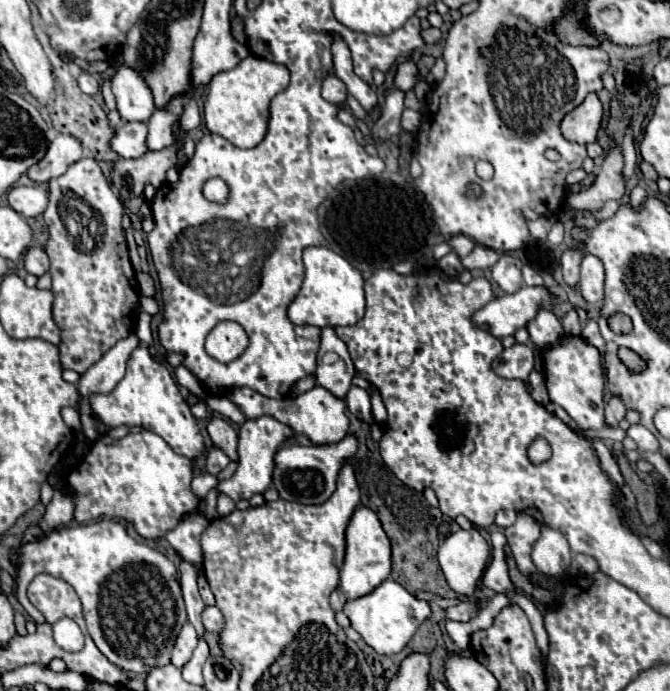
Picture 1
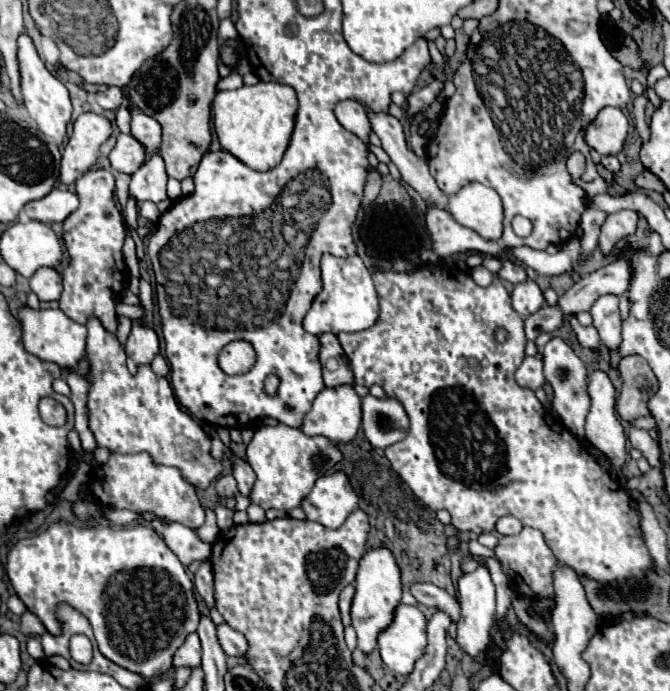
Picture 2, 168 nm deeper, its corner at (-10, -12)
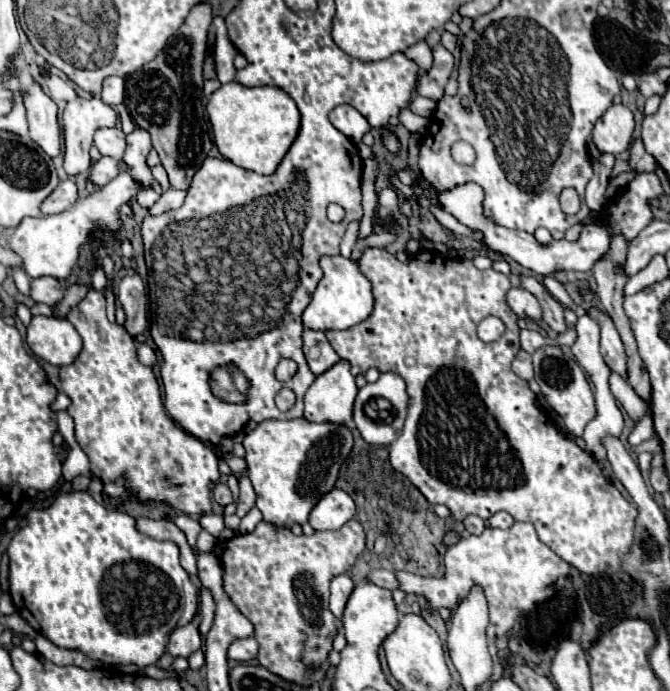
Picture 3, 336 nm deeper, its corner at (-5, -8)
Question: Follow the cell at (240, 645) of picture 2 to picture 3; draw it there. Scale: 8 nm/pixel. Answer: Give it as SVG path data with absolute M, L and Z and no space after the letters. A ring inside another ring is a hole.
M239 638L235 642L231 642L229 646L229 658L237 660L237 662L247 662L253 660L257 656L257 640L255 638Z

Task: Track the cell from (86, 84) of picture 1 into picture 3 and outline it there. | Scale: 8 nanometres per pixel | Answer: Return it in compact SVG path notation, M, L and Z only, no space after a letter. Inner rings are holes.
M109 76L103 80L103 90L101 90L101 100L109 106L117 106L125 100L125 80L119 76Z

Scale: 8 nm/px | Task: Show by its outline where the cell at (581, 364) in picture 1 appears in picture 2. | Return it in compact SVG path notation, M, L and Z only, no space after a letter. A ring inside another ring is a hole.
M590 372L588 394L592 408L586 418L586 440L598 448L618 470L626 464L626 434L614 412L616 392L604 372Z

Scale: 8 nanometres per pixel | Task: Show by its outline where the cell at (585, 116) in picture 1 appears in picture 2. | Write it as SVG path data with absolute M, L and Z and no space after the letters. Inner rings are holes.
M602 108L596 120L586 128L586 142L602 156L616 156L628 136L628 118L620 108Z

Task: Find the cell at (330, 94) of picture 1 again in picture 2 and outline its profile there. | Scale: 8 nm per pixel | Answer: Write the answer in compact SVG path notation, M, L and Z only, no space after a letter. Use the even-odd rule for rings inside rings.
M342 100L334 108L338 122L352 134L356 134L364 144L368 144L368 136L372 132L370 120L366 116L366 110L354 102L354 100Z

